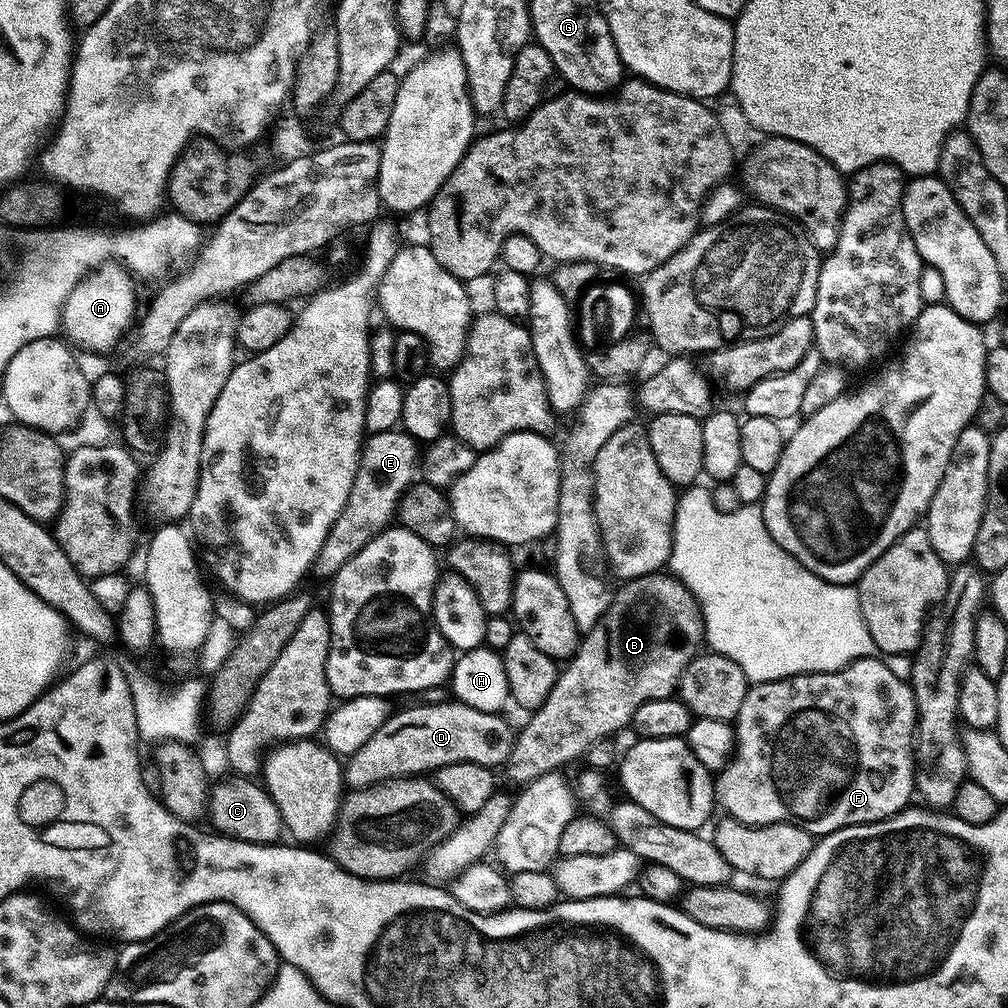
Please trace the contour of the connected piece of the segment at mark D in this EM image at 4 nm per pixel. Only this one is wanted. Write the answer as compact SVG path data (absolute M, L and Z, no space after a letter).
M451 702L452 704L416 704L413 708L404 708L401 712L393 711L388 719L378 730L374 732L373 736L368 742L362 744L355 750L353 754L343 761L342 767L344 770L344 782L349 789L353 788L369 788L371 784L381 784L387 780L397 780L403 776L420 776L421 774L435 773L436 769L442 766L450 766L451 764L477 764L478 766L486 766L490 769L495 769L496 764L503 765L508 759L508 755L512 753L514 747L514 728L511 728L506 721L503 720L503 715L500 712L486 713L482 710L475 709L472 706L461 704L459 702Z

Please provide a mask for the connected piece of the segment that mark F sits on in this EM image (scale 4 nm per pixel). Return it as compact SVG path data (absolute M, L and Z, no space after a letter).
M867 656L846 665L842 670L833 672L807 672L797 676L787 676L781 680L771 680L765 684L752 684L748 689L741 709L734 719L736 746L732 759L715 773L714 800L725 817L743 824L793 824L806 830L813 838L842 830L846 826L869 824L890 818L902 809L909 807L911 796L914 796L916 784L916 699L912 685L908 680L898 678L894 670L883 659Z

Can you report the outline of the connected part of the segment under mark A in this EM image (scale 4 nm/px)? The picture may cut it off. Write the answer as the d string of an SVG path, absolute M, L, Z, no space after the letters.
M122 266L112 267L116 268L98 268L88 276L82 276L73 283L65 297L60 328L65 332L65 339L75 347L80 346L90 352L108 351L115 346L120 334L131 327L137 315L131 273Z

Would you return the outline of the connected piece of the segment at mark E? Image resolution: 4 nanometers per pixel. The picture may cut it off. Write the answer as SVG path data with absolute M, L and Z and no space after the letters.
M403 430L373 432L363 441L360 450L360 465L356 471L354 486L350 486L350 498L346 502L346 506L342 506L342 514L338 514L330 534L326 534L326 542L322 546L318 557L318 569L320 568L320 572L325 578L335 576L336 571L347 560L354 558L354 554L358 554L358 550L362 550L362 546L366 546L366 542L370 542L378 533L383 532L385 528L393 523L401 498L404 497L405 492L412 487L417 479L418 461L421 456L422 452L417 441L413 440Z

